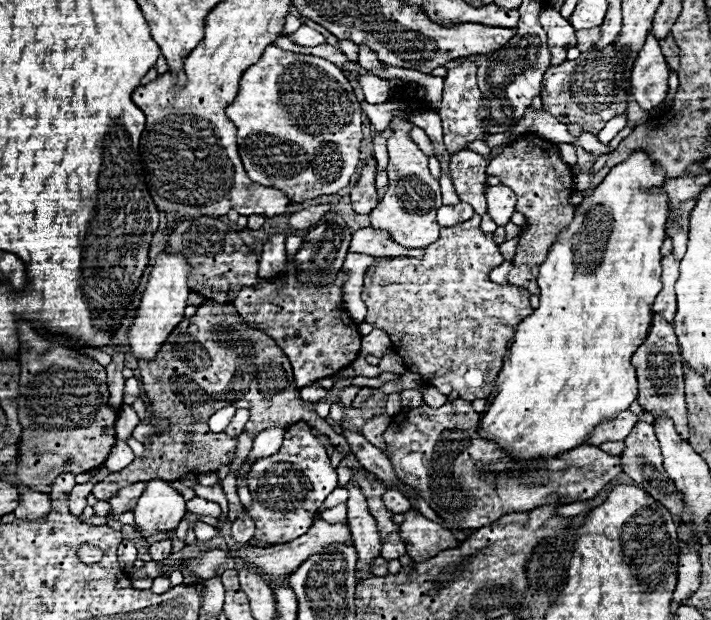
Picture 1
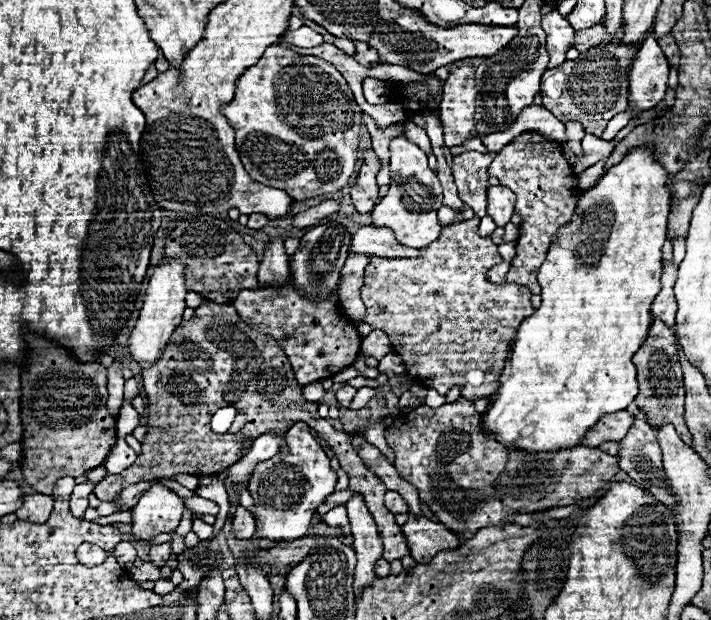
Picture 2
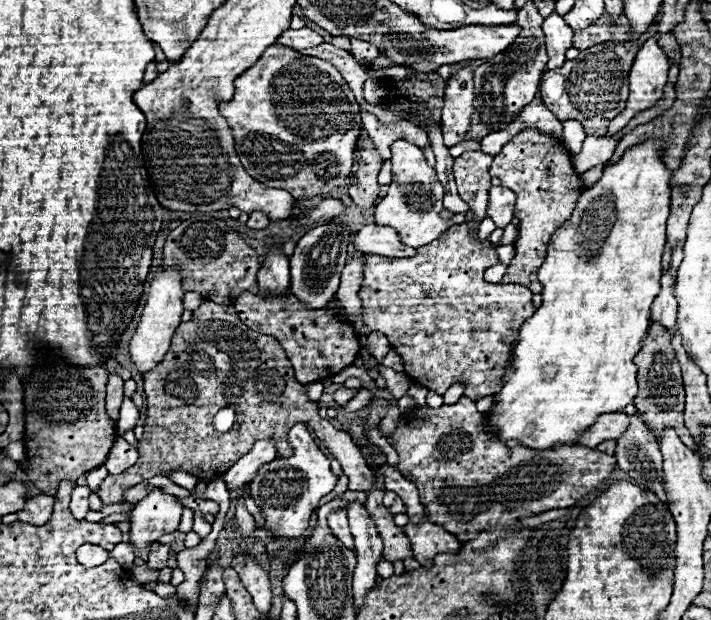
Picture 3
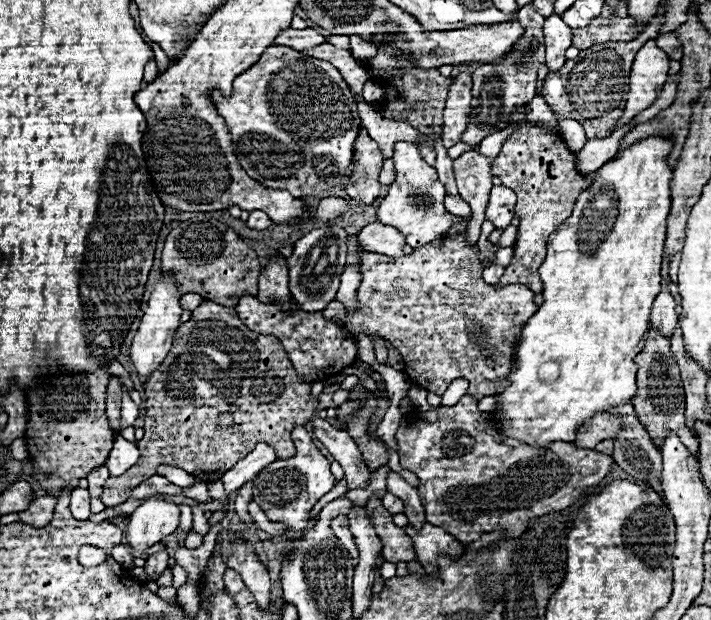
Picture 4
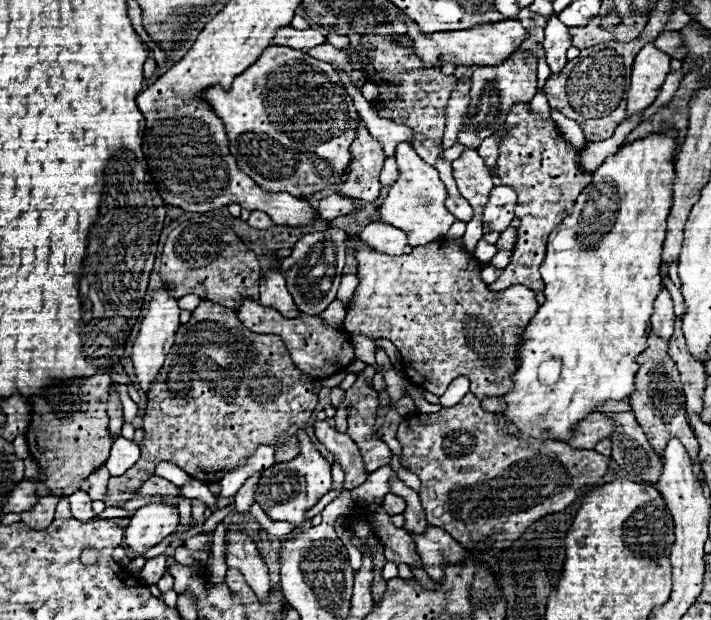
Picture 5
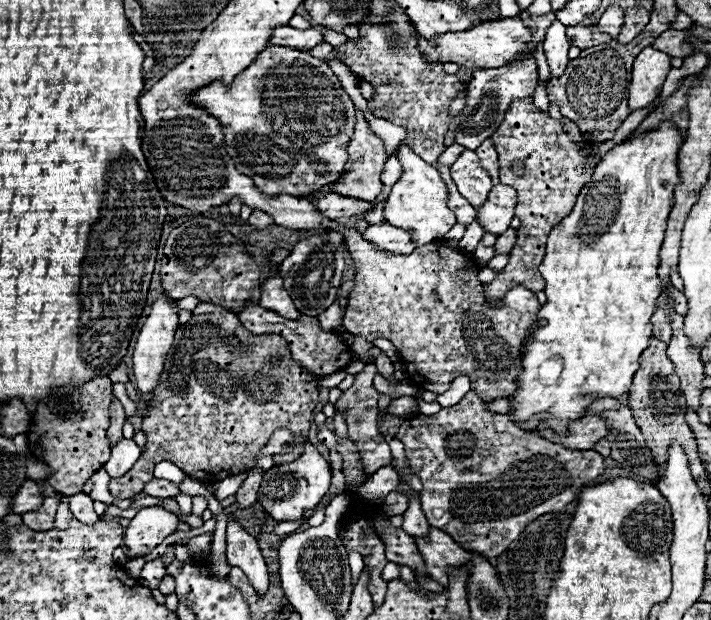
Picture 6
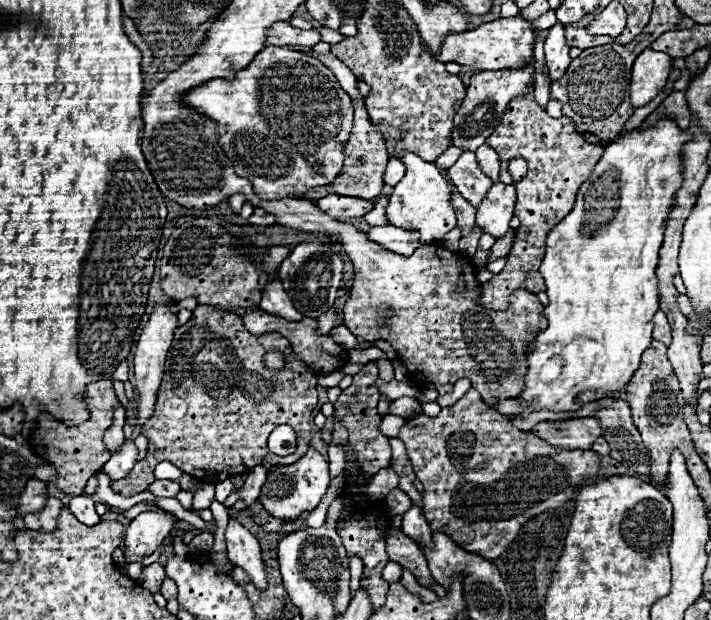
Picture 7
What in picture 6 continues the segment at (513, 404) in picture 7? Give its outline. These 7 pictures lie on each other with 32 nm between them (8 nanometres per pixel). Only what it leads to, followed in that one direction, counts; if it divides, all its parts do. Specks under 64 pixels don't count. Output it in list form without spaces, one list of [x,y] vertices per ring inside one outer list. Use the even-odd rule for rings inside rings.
[[[496,398],[492,402],[487,402],[486,405],[490,411],[500,414],[506,414],[512,409],[511,402],[507,398]]]

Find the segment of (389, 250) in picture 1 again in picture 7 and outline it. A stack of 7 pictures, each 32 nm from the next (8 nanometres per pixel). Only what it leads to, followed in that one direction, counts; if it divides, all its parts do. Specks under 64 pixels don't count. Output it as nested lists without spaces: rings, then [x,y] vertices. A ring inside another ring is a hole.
[[[374,226],[366,236],[400,256],[412,256],[414,250],[422,246],[418,232],[410,232],[398,226]]]

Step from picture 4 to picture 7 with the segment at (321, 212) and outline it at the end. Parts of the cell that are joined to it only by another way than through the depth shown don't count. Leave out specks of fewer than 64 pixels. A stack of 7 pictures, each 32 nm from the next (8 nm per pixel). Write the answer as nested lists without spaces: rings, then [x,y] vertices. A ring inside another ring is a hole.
[[[328,194],[320,198],[320,208],[328,212],[332,218],[360,218],[366,216],[374,208],[376,200],[362,200],[354,196],[338,196],[338,194]]]

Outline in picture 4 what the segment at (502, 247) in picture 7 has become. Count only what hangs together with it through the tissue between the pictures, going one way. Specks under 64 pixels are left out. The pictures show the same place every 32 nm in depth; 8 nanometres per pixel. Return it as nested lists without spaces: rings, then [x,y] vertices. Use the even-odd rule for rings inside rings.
[[[508,226],[504,232],[502,232],[502,236],[500,236],[500,240],[498,240],[498,246],[504,246],[504,248],[512,248],[514,246],[514,242],[516,242],[516,226]]]

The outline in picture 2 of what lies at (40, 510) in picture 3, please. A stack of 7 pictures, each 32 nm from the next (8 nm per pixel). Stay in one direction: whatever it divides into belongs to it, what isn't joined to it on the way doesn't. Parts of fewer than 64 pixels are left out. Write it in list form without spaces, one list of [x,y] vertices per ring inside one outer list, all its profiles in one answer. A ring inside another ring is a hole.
[[[46,494],[24,496],[24,504],[16,512],[16,516],[20,520],[26,520],[26,522],[32,522],[32,524],[44,524],[50,518],[52,502],[54,502],[54,498],[46,496]]]

